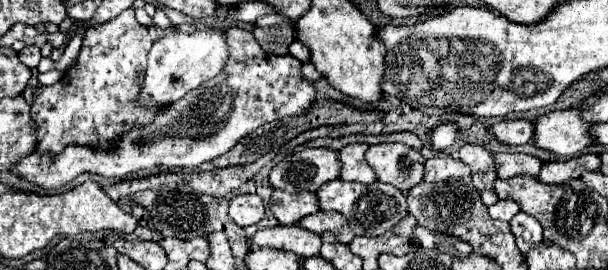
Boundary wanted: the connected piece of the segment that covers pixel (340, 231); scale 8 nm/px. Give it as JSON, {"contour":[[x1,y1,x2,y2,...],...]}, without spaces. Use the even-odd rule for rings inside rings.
{"contour":[[316,212,312,216,306,216,300,220,300,228,306,228,314,234,322,234,330,230,342,244,350,244,354,238,354,232,348,228,348,222,338,212]]}

